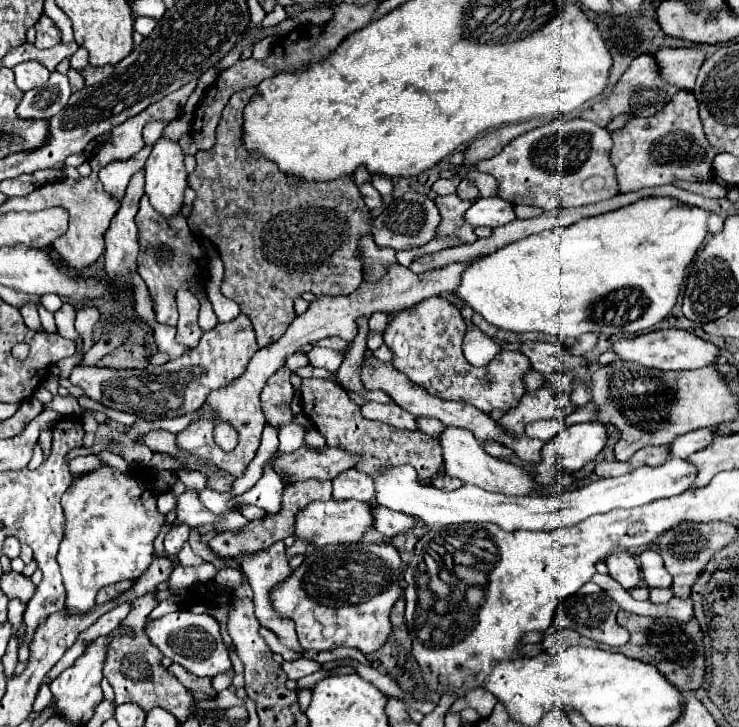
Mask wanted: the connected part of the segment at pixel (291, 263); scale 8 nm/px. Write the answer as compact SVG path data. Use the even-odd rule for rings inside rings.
M248 88L244 92L236 92L230 102L226 104L224 112L222 112L222 120L218 124L218 130L216 130L216 144L206 150L206 152L198 152L195 155L196 167L195 170L188 176L189 186L196 192L196 198L192 204L192 212L188 216L188 226L192 232L198 232L202 234L204 238L208 238L218 250L220 250L220 258L224 262L224 280L222 280L222 294L230 300L234 300L240 310L252 320L252 326L254 326L254 332L256 332L256 340L260 346L268 346L272 342L276 342L278 338L282 338L282 334L286 332L286 328L290 326L290 322L296 318L294 314L294 300L298 296L302 296L304 292L312 292L312 294L352 294L360 282L362 282L362 254L360 254L360 240L362 236L368 236L370 234L370 222L372 222L372 214L370 210L366 208L362 196L360 196L360 190L356 188L354 180L350 176L344 176L340 180L332 180L332 182L304 182L304 184L298 184L294 178L286 178L282 172L278 172L278 168L264 160L260 154L254 154L254 152L246 152L246 148L242 146L242 110L244 106L250 102L252 94L256 92L256 88Z

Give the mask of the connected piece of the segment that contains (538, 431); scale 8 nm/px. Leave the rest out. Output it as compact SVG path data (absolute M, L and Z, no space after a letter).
M536 420L530 424L530 436L540 438L544 442L548 442L560 430L564 430L564 422L560 422L560 420Z

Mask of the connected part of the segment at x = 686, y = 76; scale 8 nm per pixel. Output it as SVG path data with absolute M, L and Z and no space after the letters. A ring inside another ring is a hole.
M682 46L682 48L662 48L652 54L658 64L658 74L674 84L678 90L694 90L696 76L700 72L706 54L702 50Z

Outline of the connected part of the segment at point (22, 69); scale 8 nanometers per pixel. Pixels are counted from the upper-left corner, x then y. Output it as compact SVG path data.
M28 60L28 62L14 66L14 76L16 76L16 86L22 92L28 92L32 88L46 84L46 80L50 78L50 72L46 70L44 64L40 64L36 60Z

